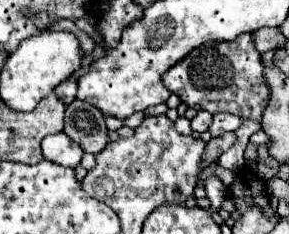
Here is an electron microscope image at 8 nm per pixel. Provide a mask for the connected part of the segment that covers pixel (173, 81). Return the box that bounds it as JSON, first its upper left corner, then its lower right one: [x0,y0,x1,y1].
[162,32,270,122]

